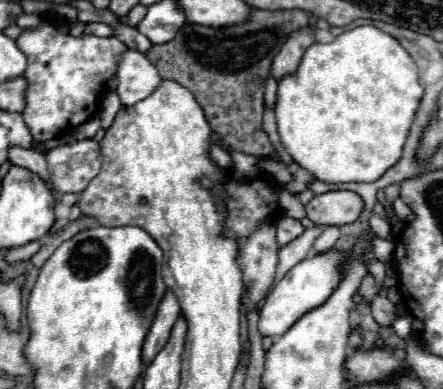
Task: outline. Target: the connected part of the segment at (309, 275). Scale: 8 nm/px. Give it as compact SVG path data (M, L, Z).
M329 251L321 255L309 255L303 259L303 263L297 263L273 289L269 291L261 311L259 311L259 333L261 337L273 337L283 335L303 313L319 307L327 301L331 291L339 285L339 259L343 259L341 251Z

